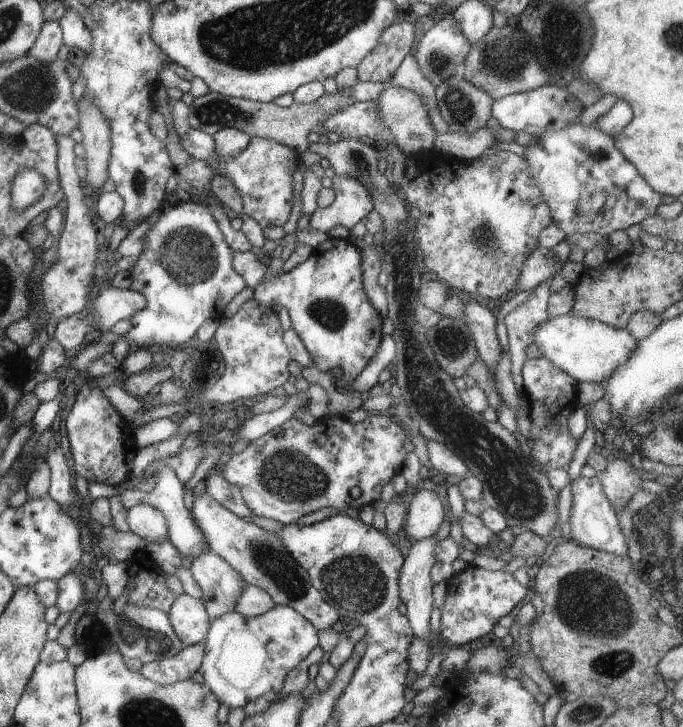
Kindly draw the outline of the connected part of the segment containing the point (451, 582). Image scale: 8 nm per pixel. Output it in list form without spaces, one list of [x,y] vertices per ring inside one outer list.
[[[471,564],[462,572],[454,573],[446,580],[445,597],[440,606],[438,634],[444,644],[451,647],[469,644],[475,646],[482,636],[493,630],[501,616],[506,616],[522,600],[527,589],[513,579],[512,574],[488,571]]]

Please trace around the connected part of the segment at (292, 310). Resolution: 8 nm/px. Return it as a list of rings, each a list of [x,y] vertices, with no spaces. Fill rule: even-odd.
[[[328,236],[304,262],[254,286],[252,298],[258,303],[271,308],[278,304],[287,310],[291,328],[310,354],[313,366],[328,374],[335,367],[342,370],[334,384],[337,388],[346,388],[365,368],[382,337],[382,318],[366,298],[360,274],[360,254],[353,242]]]

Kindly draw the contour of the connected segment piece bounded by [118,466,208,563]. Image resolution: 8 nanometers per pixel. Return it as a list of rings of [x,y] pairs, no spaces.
[[[159,466],[153,475],[157,476],[157,480],[151,492],[142,492],[136,488],[124,488],[123,492],[118,496],[119,503],[127,509],[139,503],[149,503],[153,507],[158,508],[164,514],[166,523],[168,524],[169,542],[180,552],[184,563],[191,562],[201,553],[208,551],[207,541],[201,529],[196,525],[192,514],[183,505],[183,490],[179,486],[178,478],[173,474],[173,471],[167,466]]]

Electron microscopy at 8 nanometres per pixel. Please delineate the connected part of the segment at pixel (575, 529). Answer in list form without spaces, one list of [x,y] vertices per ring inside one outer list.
[[[597,475],[592,477],[577,476],[570,482],[571,506],[566,523],[565,535],[580,545],[616,555],[627,555],[625,536],[616,517],[616,512],[609,504]]]

